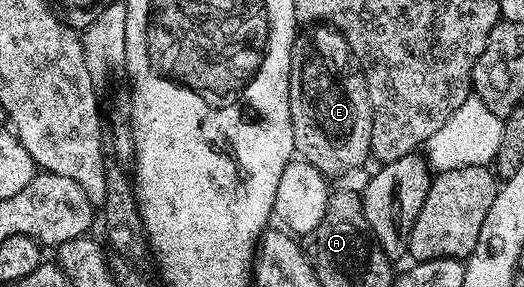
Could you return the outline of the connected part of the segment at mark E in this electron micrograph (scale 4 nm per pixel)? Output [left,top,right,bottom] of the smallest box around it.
[289,22,373,178]

